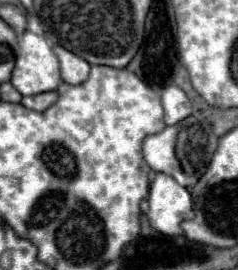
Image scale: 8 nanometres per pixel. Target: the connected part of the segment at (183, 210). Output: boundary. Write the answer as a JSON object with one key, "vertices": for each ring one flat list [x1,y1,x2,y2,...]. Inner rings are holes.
{"vertices":[[158,173,148,195,150,225,162,235,182,235,180,223,194,217,192,197,188,189,178,185,170,175]]}

